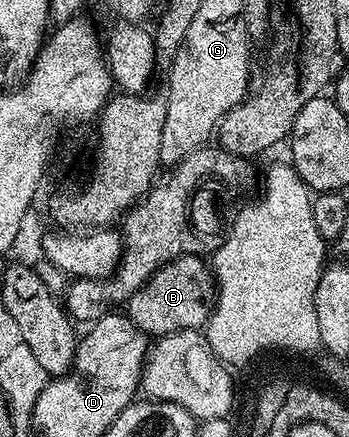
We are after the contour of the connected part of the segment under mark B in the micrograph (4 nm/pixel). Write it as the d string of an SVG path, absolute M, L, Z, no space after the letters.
M182 256L161 266L133 294L125 305L125 315L146 332L148 337L158 338L169 332L199 330L211 319L211 310L215 307L215 278L210 267L205 265L202 256Z

